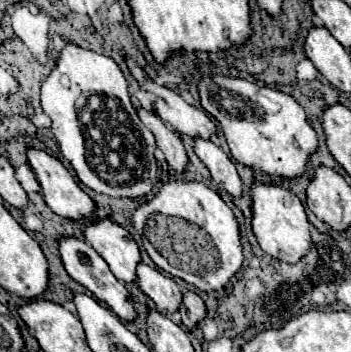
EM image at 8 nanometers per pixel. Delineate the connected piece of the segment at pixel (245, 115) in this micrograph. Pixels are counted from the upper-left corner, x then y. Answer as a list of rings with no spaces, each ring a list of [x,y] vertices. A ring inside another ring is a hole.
[[[211,76],[209,82],[199,84],[199,96],[201,96],[201,106],[223,126],[223,134],[231,148],[233,158],[251,170],[267,174],[271,180],[299,178],[305,172],[309,156],[317,152],[317,134],[309,126],[305,110],[285,92],[259,86],[257,82],[249,82],[245,78]]]

